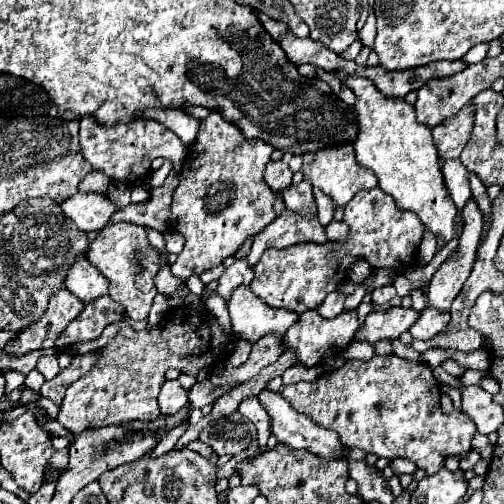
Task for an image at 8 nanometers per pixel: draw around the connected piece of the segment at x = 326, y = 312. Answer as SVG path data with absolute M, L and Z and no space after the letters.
M331 292L319 306L317 306L317 312L331 320L331 318L337 318L341 312L343 312L343 302L345 302L345 296L339 294L339 292Z

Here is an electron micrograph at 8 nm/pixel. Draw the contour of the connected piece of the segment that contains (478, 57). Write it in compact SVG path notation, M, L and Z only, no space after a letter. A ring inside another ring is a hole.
M477 44L477 46L473 46L461 60L463 60L465 64L473 64L473 62L481 62L485 56L487 56L487 44Z

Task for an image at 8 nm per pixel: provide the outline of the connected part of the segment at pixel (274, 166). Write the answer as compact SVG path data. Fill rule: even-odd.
M269 162L263 172L265 184L275 192L291 186L291 178L293 178L293 172L289 170L289 166L285 162Z

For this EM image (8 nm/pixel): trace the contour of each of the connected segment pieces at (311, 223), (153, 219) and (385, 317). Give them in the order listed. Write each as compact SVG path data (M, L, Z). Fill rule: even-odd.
M285 210L263 232L259 232L259 236L255 236L245 260L249 266L255 266L267 248L287 248L301 242L327 244L327 240L325 228L319 224L317 216L315 220L307 220L307 216L301 218L291 210Z
M171 170L163 186L149 190L149 200L145 204L129 204L123 210L117 210L109 218L109 224L117 224L123 220L123 222L133 222L141 226L151 226L159 232L165 232L167 220L169 220L171 196L177 188L177 182L179 182L179 174L177 170Z
M403 306L369 312L363 328L355 334L355 340L367 340L375 344L379 340L399 338L419 320L419 316L421 312L417 312L415 308L403 308Z

